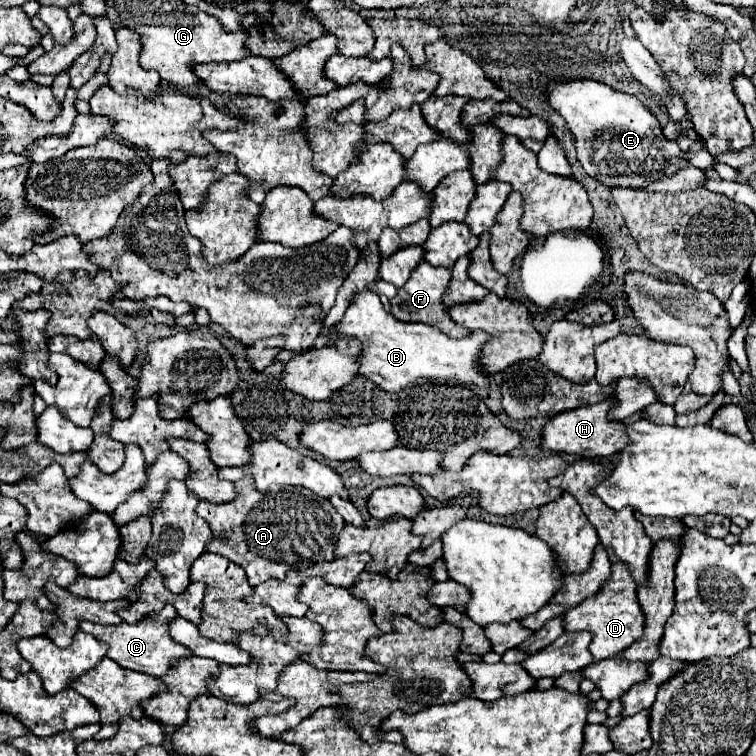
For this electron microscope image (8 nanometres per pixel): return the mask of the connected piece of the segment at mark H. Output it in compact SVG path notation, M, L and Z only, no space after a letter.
M605 397L601 403L589 407L577 407L573 411L563 411L555 415L543 429L543 447L555 453L573 453L579 457L611 457L619 453L625 443L629 443L627 425L623 421L607 419L609 409L613 407L613 397Z

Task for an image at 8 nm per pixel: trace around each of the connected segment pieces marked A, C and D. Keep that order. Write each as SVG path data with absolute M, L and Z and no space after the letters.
M245 475L235 483L237 499L231 503L209 503L199 501L197 515L203 517L215 535L221 531L227 535L227 543L237 549L221 549L221 541L211 541L207 551L227 557L241 565L251 585L263 583L265 579L281 577L291 569L307 567L315 561L333 561L335 545L345 521L329 499L313 495L305 487L283 487L279 493L253 489L253 479Z
M165 605L159 613L153 613L149 617L145 617L143 621L129 625L129 623L121 623L121 625L109 625L103 627L99 623L91 623L91 621L83 621L81 629L85 633L91 633L93 637L105 641L109 645L107 657L113 659L115 663L119 663L125 669L131 671L139 671L139 673L147 673L147 675L157 675L163 677L167 675L167 671L175 665L175 661L189 657L189 647L173 641L173 637L169 635L169 623L177 619L177 611L169 605Z
M615 563L611 571L613 577L601 587L601 591L597 591L597 595L585 599L585 603L579 603L563 615L567 631L591 631L593 641L589 645L589 651L593 653L595 661L619 657L621 651L625 651L631 643L641 639L645 631L645 615L641 615L641 607L637 603L637 583L629 571L629 565Z

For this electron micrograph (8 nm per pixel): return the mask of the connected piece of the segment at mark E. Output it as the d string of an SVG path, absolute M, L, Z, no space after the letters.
M587 79L587 81L555 83L555 87L549 89L549 105L565 117L571 133L575 135L577 159L581 161L585 173L595 177L599 183L607 187L645 189L655 181L673 177L673 173L689 165L689 161L685 159L685 153L677 147L677 139L667 139L663 135L663 127L659 119L641 103L637 95L621 93L621 91L611 89L609 85Z

